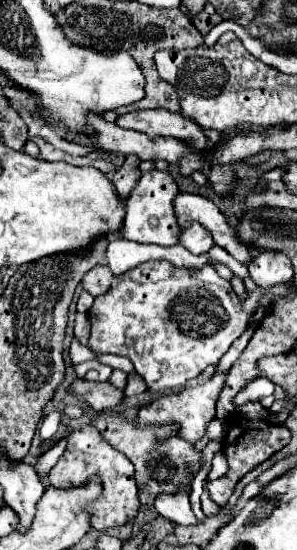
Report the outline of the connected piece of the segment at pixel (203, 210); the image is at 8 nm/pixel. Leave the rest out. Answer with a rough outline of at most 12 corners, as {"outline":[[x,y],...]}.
{"outline":[[178,193],[174,211],[200,223],[242,265],[252,263],[248,247],[212,199]]}

